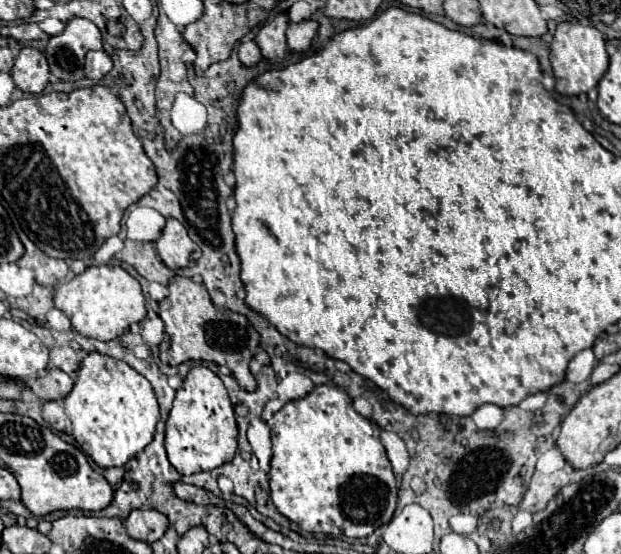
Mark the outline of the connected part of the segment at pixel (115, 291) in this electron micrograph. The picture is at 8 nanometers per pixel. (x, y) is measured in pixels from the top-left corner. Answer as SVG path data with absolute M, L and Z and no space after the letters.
M91 266L73 280L55 290L55 308L59 308L83 336L95 340L119 338L133 322L147 316L141 284L121 266Z

